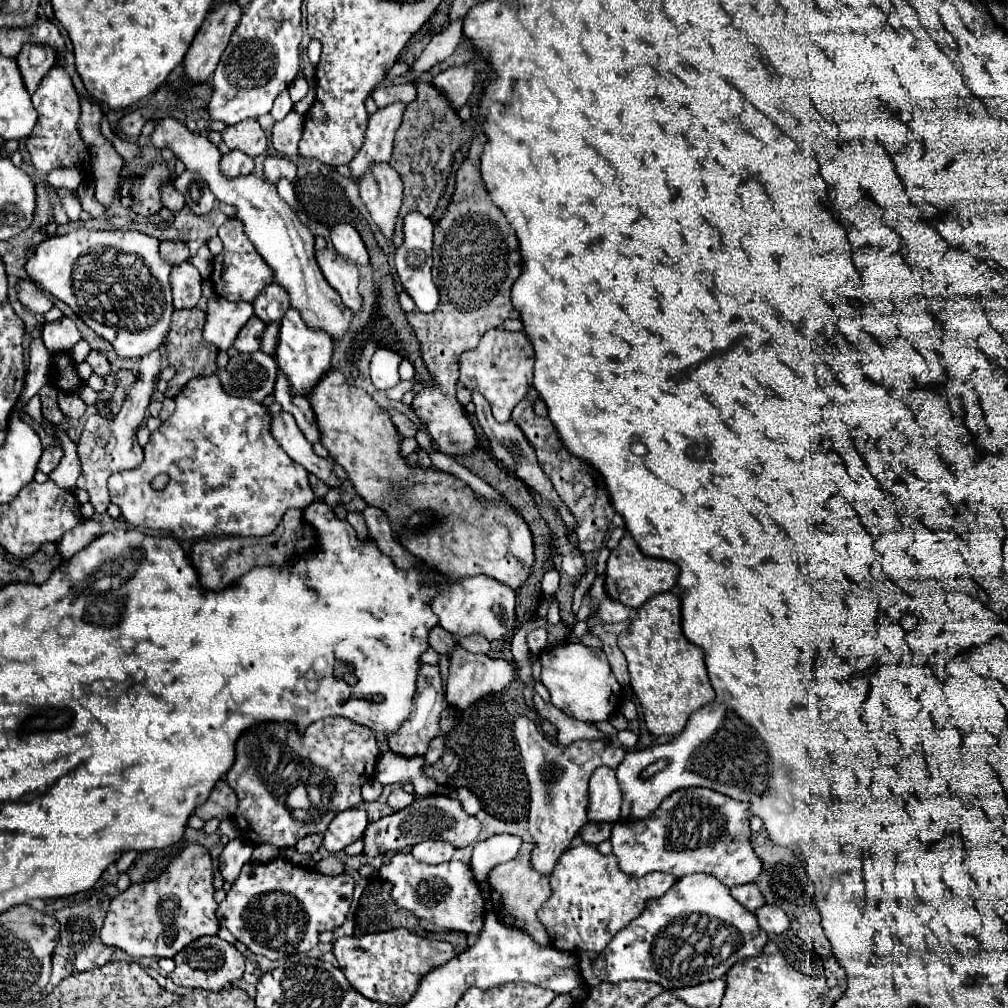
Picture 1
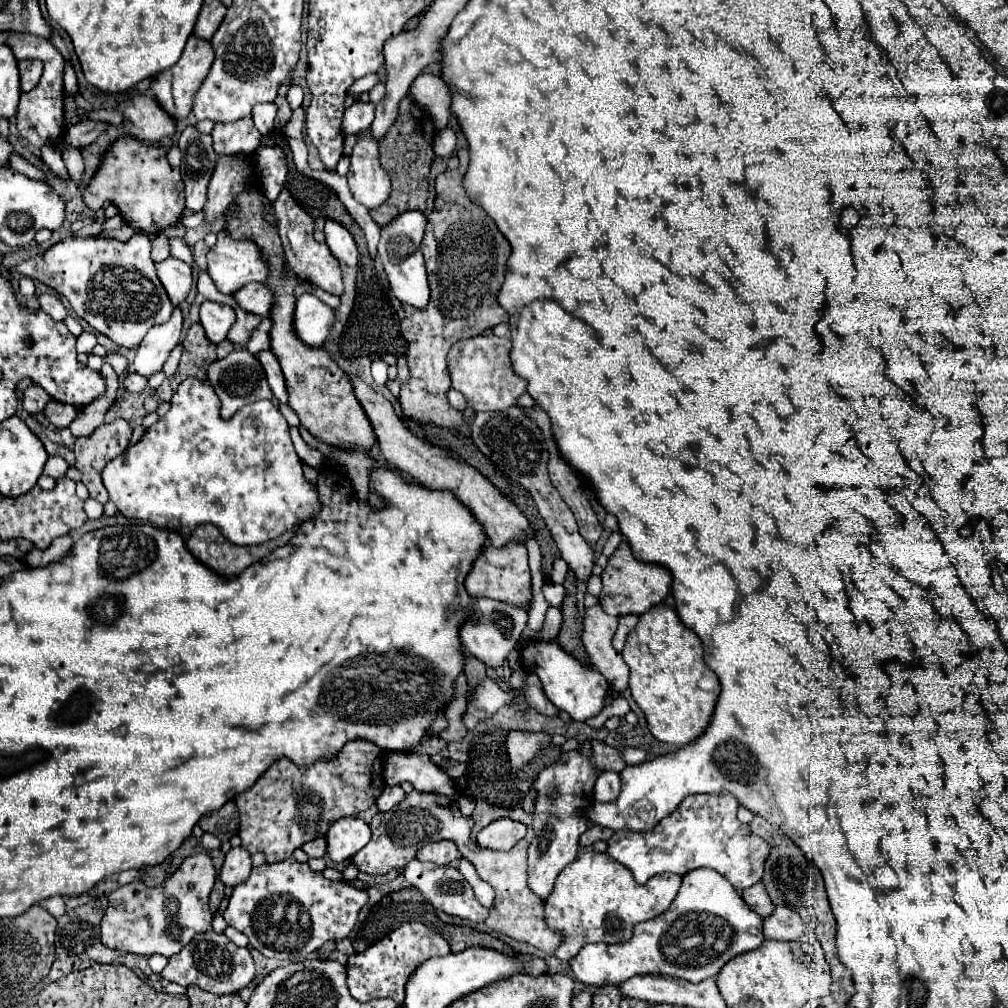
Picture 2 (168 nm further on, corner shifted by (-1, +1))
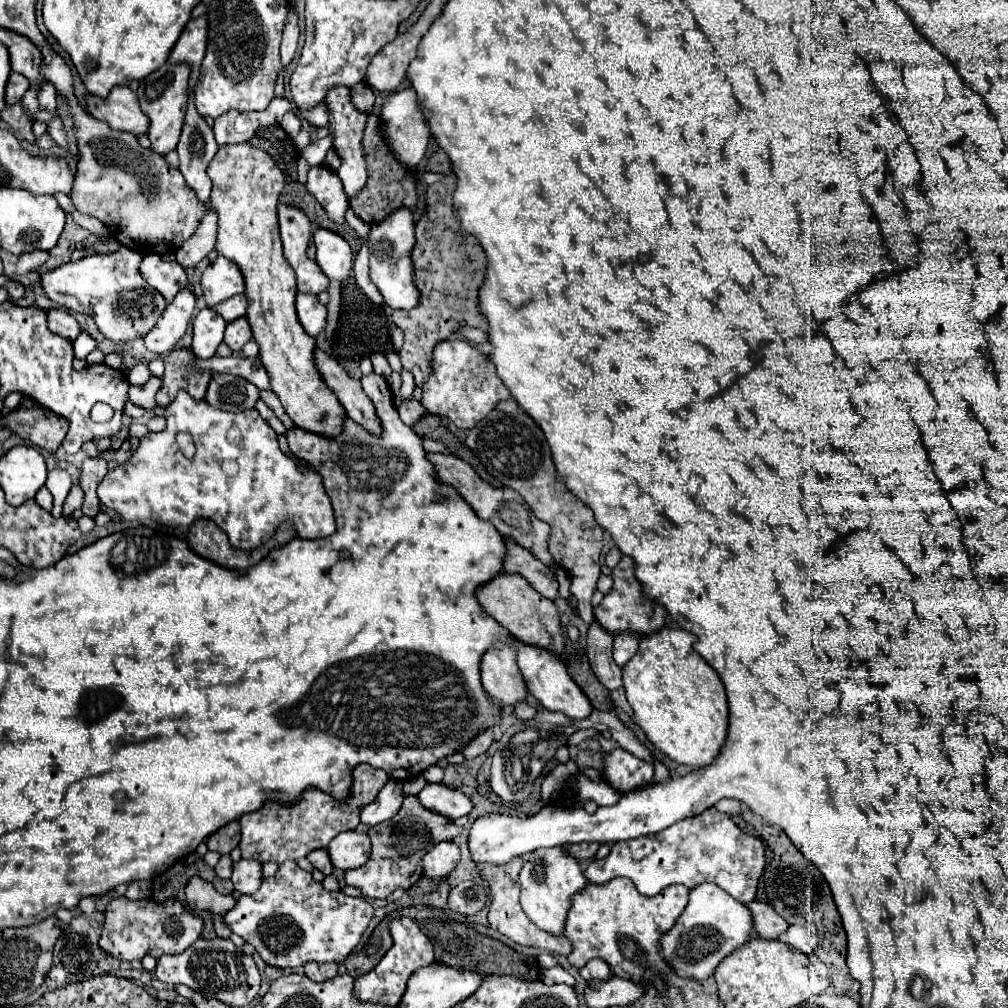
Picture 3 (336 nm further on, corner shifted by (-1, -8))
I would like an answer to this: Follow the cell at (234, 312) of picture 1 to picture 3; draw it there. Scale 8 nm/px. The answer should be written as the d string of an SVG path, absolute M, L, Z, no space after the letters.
M203 309L197 313L193 321L193 353L195 357L213 357L215 349L223 341L223 331L227 327L227 321L221 319L213 309Z

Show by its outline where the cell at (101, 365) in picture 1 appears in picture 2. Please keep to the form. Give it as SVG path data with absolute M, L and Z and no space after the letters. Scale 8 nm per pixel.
M107 354L105 356L105 362L109 362L111 366L113 366L113 370L117 372L117 376L121 378L125 372L127 372L127 358L125 356L121 356L121 354Z

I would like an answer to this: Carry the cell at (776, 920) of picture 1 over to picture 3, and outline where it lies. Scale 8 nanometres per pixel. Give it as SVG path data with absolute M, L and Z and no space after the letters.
M791 925L785 935L781 935L781 941L803 951L805 955L813 955L817 947L817 931L813 927L803 927L803 925Z

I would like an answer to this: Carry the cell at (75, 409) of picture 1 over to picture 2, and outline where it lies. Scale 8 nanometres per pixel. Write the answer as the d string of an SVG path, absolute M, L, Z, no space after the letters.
M51 400L47 406L45 406L45 416L49 418L49 422L57 428L67 428L71 424L71 420L77 416L79 408L73 406L73 404L65 404L65 402L59 402L59 400Z

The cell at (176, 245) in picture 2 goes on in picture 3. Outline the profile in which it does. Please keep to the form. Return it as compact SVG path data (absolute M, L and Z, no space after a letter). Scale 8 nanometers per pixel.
M235 319L227 325L225 329L225 343L233 349L233 351L241 351L241 347L251 339L251 329L247 319Z

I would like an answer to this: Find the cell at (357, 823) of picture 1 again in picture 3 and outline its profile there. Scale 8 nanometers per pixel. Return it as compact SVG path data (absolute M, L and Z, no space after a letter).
M345 831L337 835L333 843L329 843L327 849L331 855L333 867L349 871L349 869L357 869L367 863L371 855L371 841L365 833Z

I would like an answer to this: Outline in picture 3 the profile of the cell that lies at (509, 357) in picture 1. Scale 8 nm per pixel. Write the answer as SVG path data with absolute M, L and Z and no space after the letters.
M463 339L441 341L433 349L431 369L431 375L423 383L421 405L429 413L451 419L451 423L455 423L459 429L471 429L477 421L487 417L487 413L499 401L509 399L509 391L501 383L497 373L493 373L493 365L487 363L487 355L479 353Z

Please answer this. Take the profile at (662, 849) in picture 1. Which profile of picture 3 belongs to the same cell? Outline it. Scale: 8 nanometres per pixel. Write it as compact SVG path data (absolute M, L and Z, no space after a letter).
M711 807L711 809L707 809L707 811L703 811L695 817L687 817L687 819L681 819L681 821L673 823L671 827L667 827L665 831L661 831L657 835L647 835L647 837L641 837L641 839L629 839L629 841L615 843L611 847L611 853L605 859L595 859L595 861L589 863L589 867L585 869L585 879L589 883L603 885L603 883L609 883L615 877L629 877L635 883L637 891L641 895L647 895L647 897L657 895L661 889L665 889L669 885L675 885L675 883L681 883L687 889L693 889L699 883L711 881L711 883L717 883L719 887L723 887L727 893L731 893L737 901L749 903L749 901L755 899L759 877L763 873L765 863L767 863L767 859L765 859L763 841L759 837L743 833L731 821L729 815L719 813L715 807Z

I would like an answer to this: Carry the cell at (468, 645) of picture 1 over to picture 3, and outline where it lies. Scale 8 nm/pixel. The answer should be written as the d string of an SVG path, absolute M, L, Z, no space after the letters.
M521 701L517 703L514 706L514 711L517 718L524 721L534 719L537 714L535 708L530 706L526 701Z

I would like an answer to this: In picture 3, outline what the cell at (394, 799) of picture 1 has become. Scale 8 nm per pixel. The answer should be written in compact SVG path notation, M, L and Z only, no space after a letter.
M389 779L385 783L385 787L379 791L377 799L373 803L369 803L363 811L361 811L361 823L367 823L367 825L377 825L377 823L383 823L387 819L391 819L399 807L401 807L401 801L403 801L403 791L401 791L401 781L393 781Z

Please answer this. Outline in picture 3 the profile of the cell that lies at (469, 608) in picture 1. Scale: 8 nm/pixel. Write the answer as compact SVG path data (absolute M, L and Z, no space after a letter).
M513 647L489 649L481 661L481 681L489 697L501 705L515 705L525 701L527 689L517 667L517 653Z

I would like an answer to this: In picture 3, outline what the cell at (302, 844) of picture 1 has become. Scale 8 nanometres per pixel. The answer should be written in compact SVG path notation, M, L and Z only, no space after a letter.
M317 849L317 851L309 853L307 859L309 859L309 861L313 863L313 867L319 869L321 873L325 873L325 875L331 875L331 873L333 873L333 865L331 865L331 859L329 859L327 849Z

